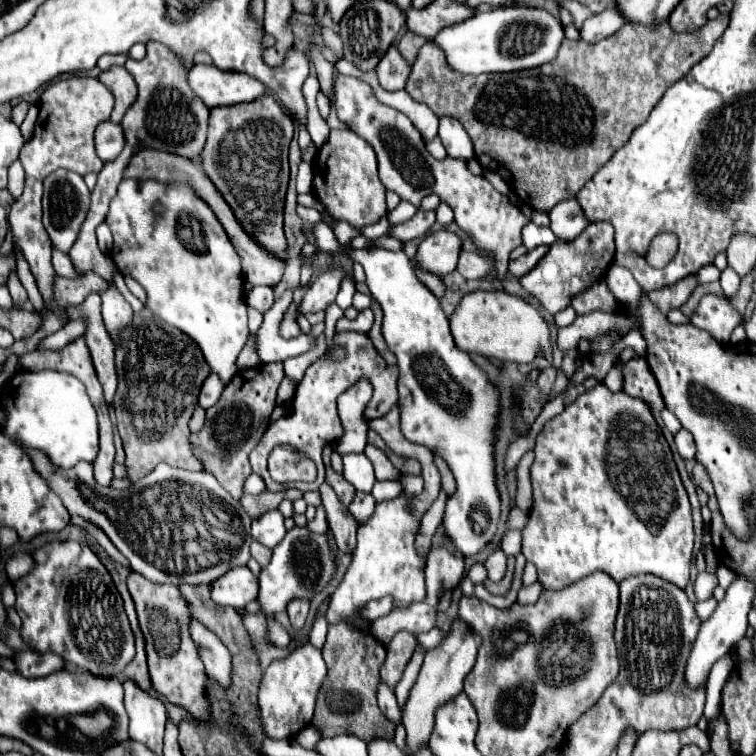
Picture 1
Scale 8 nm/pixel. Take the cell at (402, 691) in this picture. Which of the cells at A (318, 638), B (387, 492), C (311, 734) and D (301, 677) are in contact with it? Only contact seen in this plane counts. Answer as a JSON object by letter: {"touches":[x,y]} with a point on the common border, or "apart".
{"A":"apart","B":"apart","C":"apart","D":"apart"}

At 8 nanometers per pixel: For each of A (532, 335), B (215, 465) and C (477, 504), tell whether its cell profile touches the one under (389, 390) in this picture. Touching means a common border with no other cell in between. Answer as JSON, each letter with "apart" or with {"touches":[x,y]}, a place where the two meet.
{"A":"apart","B":{"touches":[254,447]},"C":{"touches":[397,382]}}

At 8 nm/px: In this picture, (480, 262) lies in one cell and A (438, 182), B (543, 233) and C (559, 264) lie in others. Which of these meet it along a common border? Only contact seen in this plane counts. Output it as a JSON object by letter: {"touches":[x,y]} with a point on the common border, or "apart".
{"A":{"touches":[491,259]},"B":"apart","C":"apart"}

